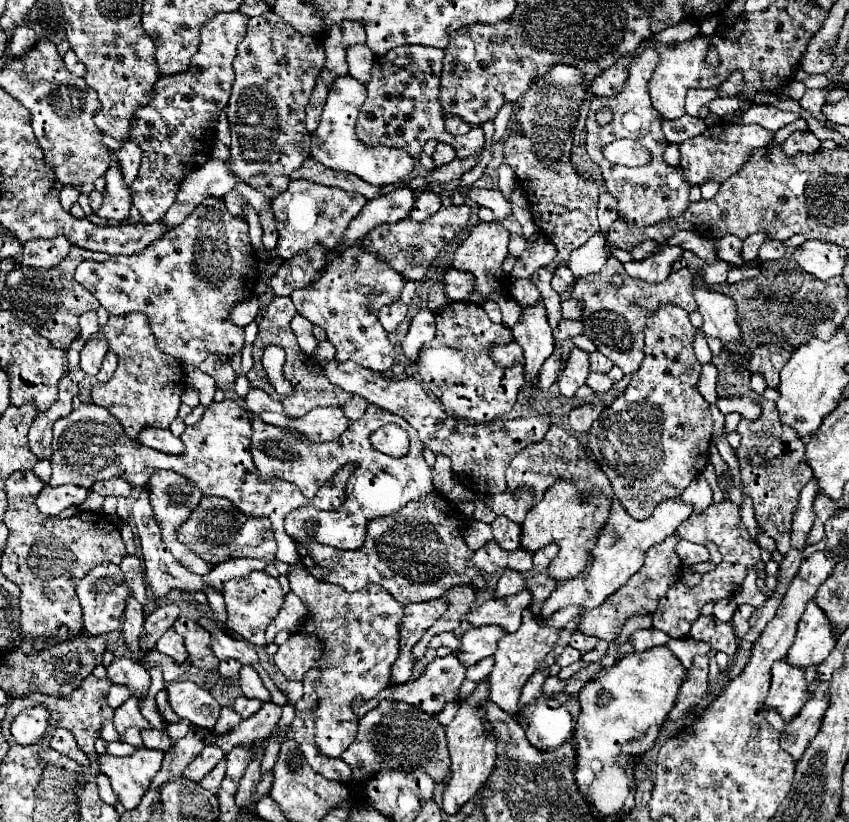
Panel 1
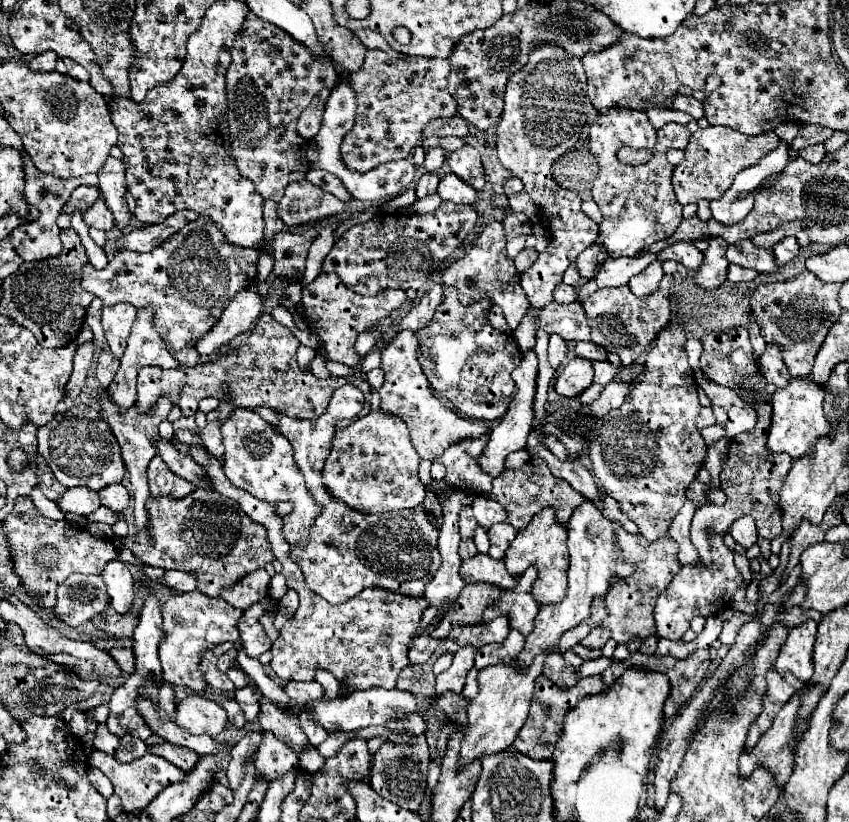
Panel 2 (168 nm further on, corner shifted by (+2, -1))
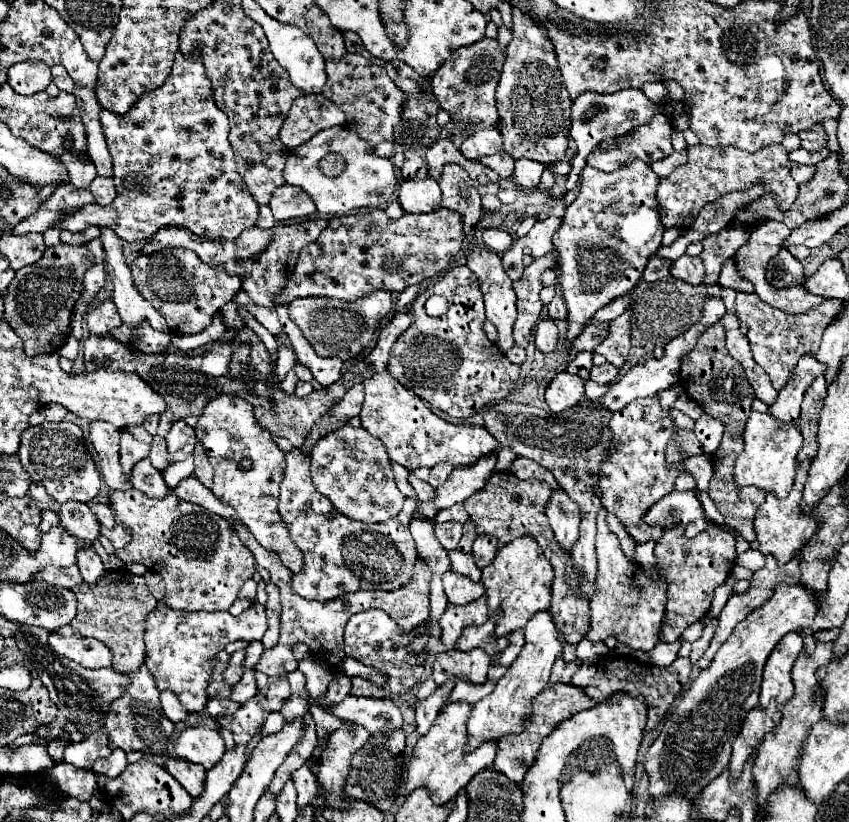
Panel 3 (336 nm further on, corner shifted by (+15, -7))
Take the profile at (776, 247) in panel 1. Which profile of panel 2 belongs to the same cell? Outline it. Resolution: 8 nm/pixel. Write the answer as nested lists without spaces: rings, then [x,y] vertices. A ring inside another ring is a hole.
[[[786,237],[782,243],[778,243],[774,247],[774,255],[776,255],[776,261],[778,265],[786,265],[788,261],[792,261],[800,251],[800,245],[796,241],[796,237]]]

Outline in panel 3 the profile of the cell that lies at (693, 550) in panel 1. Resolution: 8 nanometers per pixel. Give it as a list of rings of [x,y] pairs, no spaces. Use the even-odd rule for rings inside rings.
[[[659,397],[635,399],[621,411],[615,411],[609,421],[609,429],[613,433],[613,451],[609,451],[605,463],[601,463],[597,495],[601,499],[601,505],[623,521],[623,525],[637,543],[645,543],[649,539],[657,541],[661,537],[661,527],[649,527],[647,523],[641,523],[641,519],[653,503],[657,503],[675,489],[675,479],[683,469],[681,461],[669,463],[665,457],[669,437],[673,437],[677,431],[669,411],[671,409],[663,409],[659,405]]]

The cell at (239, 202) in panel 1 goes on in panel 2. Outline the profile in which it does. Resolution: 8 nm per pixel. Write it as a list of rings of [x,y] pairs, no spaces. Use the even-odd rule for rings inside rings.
[[[218,1],[202,17],[200,27],[188,39],[188,55],[182,63],[180,73],[146,93],[142,103],[132,103],[124,97],[110,101],[110,115],[118,129],[118,147],[124,153],[126,167],[140,167],[140,203],[134,209],[134,217],[140,223],[162,223],[166,217],[180,209],[192,209],[200,215],[208,215],[212,223],[222,229],[228,243],[240,247],[256,247],[262,241],[264,219],[262,205],[264,197],[256,191],[254,183],[242,177],[236,169],[236,161],[230,157],[230,135],[228,135],[228,103],[226,103],[226,65],[230,65],[230,45],[242,29],[248,5],[240,1]]]

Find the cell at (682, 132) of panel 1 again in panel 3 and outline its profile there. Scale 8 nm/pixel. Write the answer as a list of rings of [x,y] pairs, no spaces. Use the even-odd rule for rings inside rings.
[[[659,113],[647,125],[633,129],[633,137],[629,141],[617,143],[617,147],[607,153],[599,153],[597,149],[593,149],[587,161],[591,167],[601,171],[615,171],[635,157],[643,159],[645,163],[655,163],[673,153],[671,133],[671,121]]]

